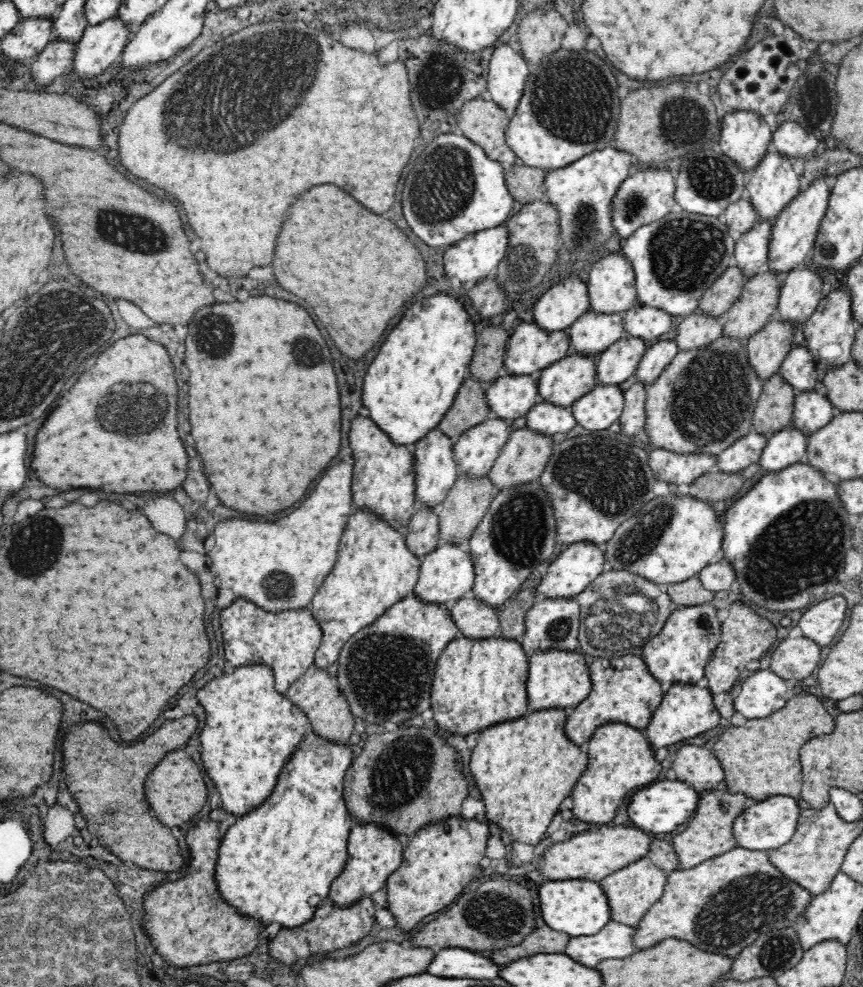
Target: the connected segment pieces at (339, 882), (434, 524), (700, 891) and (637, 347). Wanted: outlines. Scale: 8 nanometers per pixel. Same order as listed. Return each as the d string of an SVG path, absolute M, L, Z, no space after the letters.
M354 824L347 842L348 860L340 876L331 882L328 901L338 908L346 908L378 892L402 864L404 848L399 835L375 824Z
M419 504L404 530L408 550L419 559L430 554L441 543L438 511L426 507L425 504Z
M740 846L720 856L704 860L694 868L672 870L667 873L666 878L666 886L660 900L652 904L648 912L642 916L638 922L640 928L634 928L636 934L632 939L634 939L634 946L638 948L650 948L666 938L680 938L680 940L688 940L690 944L706 952L736 956L742 952L744 946L750 946L760 934L766 934L770 926L772 930L793 926L799 917L802 918L804 910L808 908L814 896L808 889L804 889L796 881L784 876L780 870L776 870L770 863L767 851L753 851Z
M625 333L598 356L597 382L608 386L626 382L634 374L634 370L637 370L648 345L648 342Z

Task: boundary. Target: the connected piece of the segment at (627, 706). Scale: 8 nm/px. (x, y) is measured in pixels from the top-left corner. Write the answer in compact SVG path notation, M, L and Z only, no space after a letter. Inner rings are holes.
M636 655L601 656L589 659L591 691L578 706L569 709L565 722L565 735L576 745L585 747L598 726L608 722L629 724L636 730L646 728L658 708L663 694L646 663Z

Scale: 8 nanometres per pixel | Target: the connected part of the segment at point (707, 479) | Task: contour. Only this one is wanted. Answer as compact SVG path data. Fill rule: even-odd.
M711 470L696 478L690 485L689 495L704 502L718 502L728 500L742 488L744 480L742 472L726 474L721 470Z

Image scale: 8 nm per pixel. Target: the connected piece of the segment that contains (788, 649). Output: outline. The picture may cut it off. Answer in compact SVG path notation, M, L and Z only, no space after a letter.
M808 637L786 638L770 652L770 670L784 680L802 680L818 668L821 648Z

